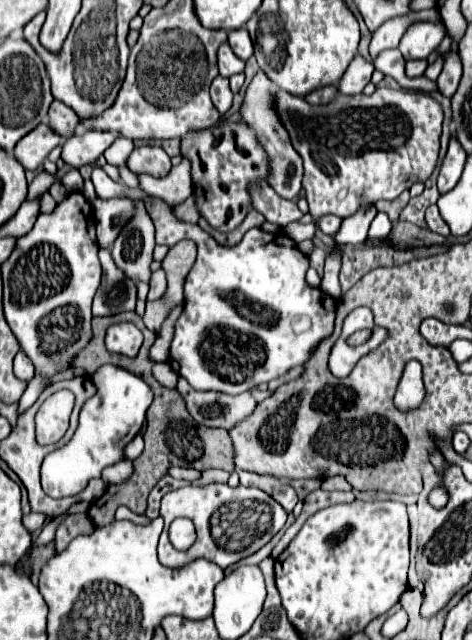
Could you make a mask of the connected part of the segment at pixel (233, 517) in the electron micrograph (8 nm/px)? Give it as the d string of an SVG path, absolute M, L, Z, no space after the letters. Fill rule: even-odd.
M211 483L203 487L187 485L167 493L161 499L161 517L165 519L165 529L159 539L159 561L165 567L181 569L183 565L189 565L191 561L203 557L207 561L213 561L221 569L227 569L233 563L259 551L265 543L269 543L271 537L285 525L287 511L283 511L281 505L271 495L259 491L257 487L243 487L243 485L229 487L223 483ZM177 517L193 519L197 529L197 541L187 551L173 549L167 537L169 523Z

